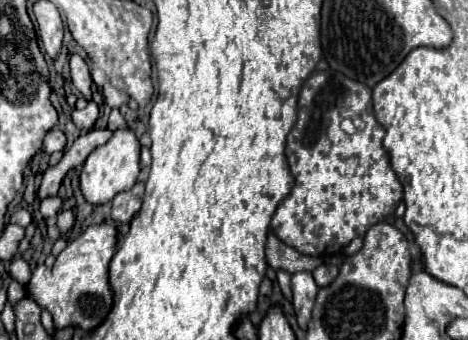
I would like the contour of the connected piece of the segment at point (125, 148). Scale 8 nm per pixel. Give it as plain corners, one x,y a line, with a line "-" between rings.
133,129
113,131
111,139
105,145
101,145
99,149
95,149
83,165
81,191
83,191
85,199
93,205
103,205
103,203
109,203
117,193
131,189
137,181
139,171
141,171
139,153
141,153
141,143

